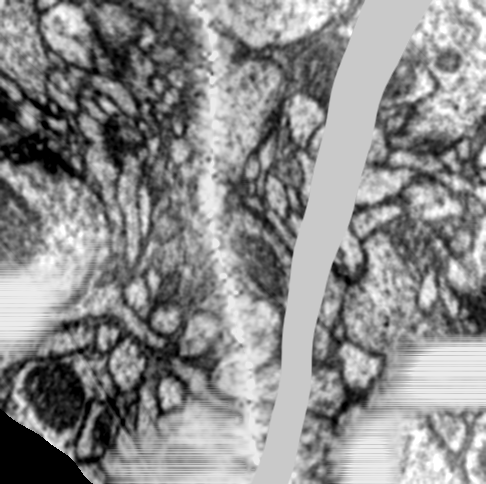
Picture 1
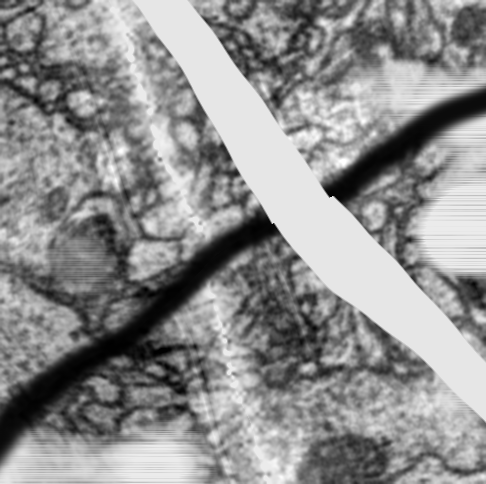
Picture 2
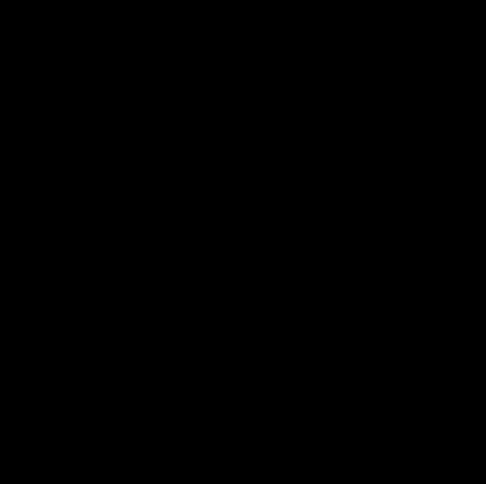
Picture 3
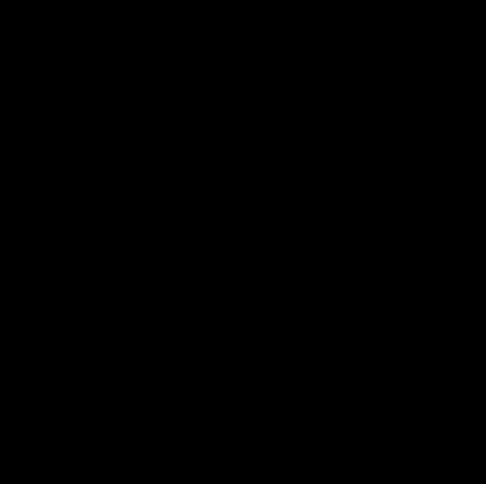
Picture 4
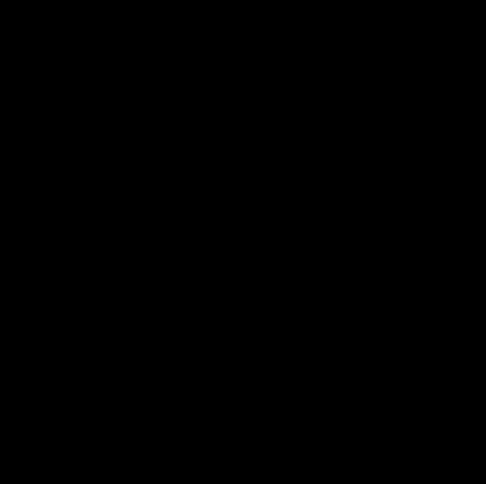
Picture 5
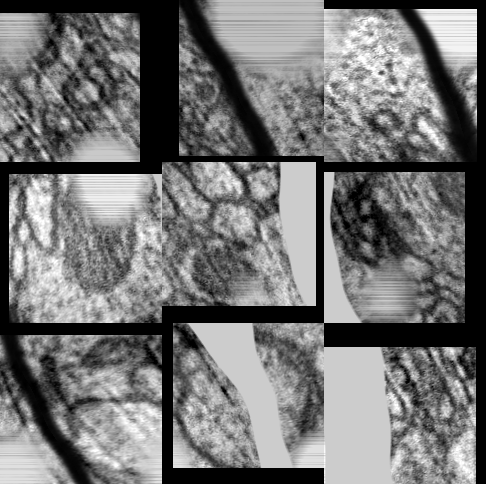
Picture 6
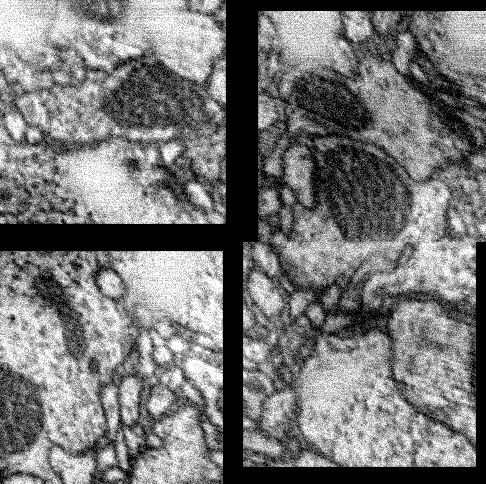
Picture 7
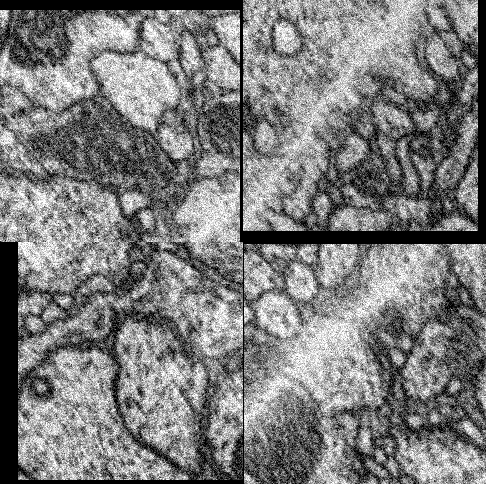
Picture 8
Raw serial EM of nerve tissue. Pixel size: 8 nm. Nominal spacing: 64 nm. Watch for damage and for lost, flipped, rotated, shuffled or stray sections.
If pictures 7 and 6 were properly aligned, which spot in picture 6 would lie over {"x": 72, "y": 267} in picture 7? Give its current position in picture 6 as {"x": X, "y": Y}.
{"x": 335, "y": 109}

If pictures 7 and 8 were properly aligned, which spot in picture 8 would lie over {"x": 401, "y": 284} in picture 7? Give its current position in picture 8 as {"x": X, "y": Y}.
{"x": 128, "y": 306}

